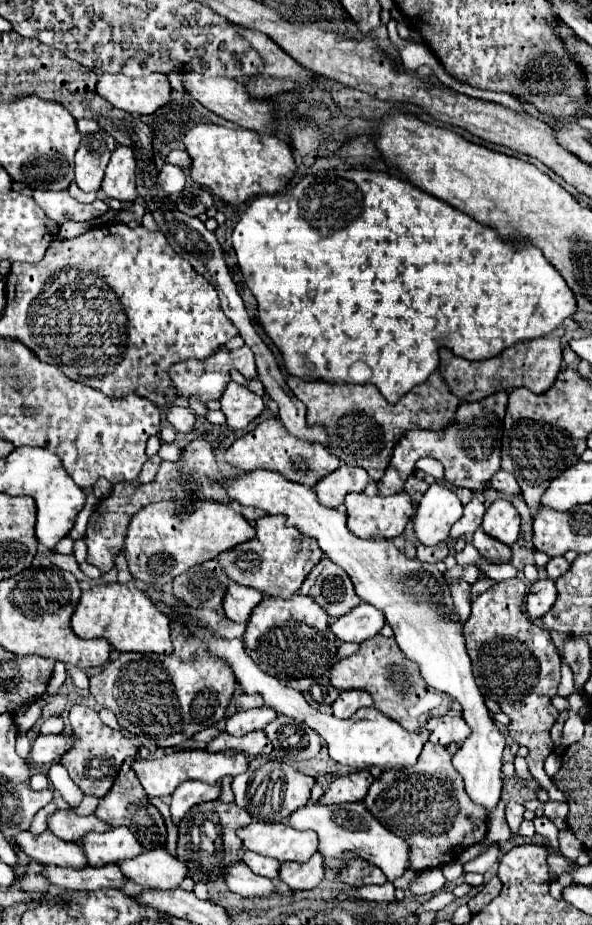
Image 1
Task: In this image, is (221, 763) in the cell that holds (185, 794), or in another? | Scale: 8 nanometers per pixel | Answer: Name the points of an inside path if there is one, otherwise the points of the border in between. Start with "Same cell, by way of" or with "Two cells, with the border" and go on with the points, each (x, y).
Two cells, with the border (168, 799), (173, 795), (173, 792), (177, 789), (177, 786), (180, 786), (183, 782), (205, 781), (214, 784), (215, 782), (221, 781)

